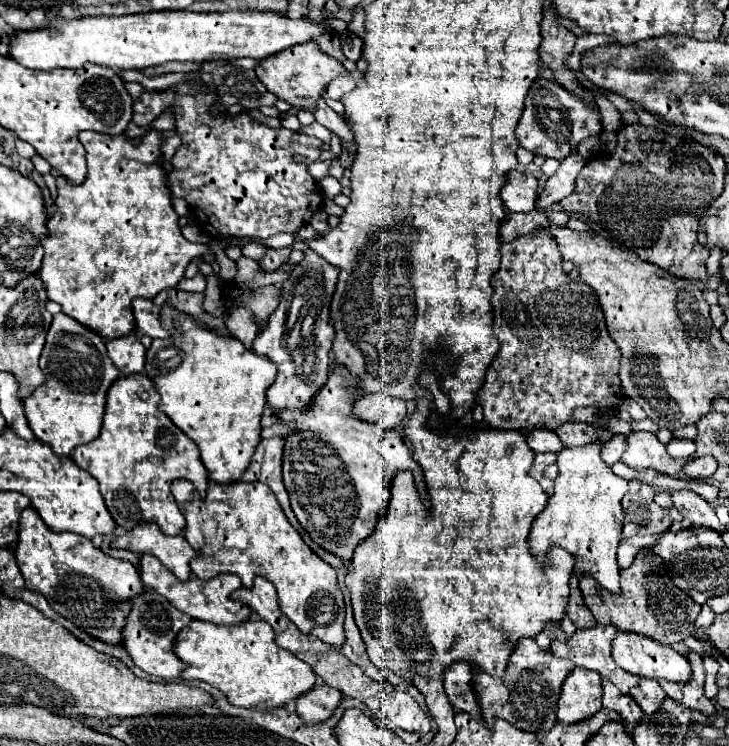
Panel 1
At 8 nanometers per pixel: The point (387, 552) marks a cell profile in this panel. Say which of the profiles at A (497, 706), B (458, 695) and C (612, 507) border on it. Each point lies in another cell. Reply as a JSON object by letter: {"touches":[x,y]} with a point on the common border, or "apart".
{"A":{"touches":[507,660]},"B":{"touches":[456,661]},"C":{"touches":[551,546]}}

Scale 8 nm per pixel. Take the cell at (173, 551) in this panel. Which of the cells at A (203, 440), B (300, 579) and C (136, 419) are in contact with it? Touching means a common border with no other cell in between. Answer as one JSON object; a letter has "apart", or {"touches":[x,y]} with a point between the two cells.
{"A":"apart","B":{"touches":[193,549]},"C":{"touches":[157,525]}}

